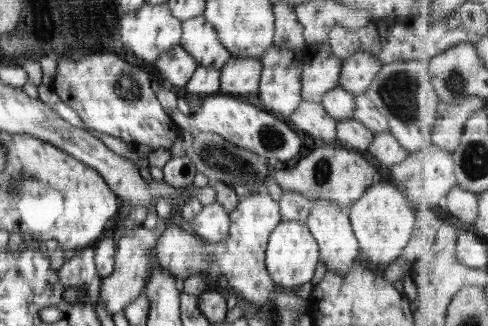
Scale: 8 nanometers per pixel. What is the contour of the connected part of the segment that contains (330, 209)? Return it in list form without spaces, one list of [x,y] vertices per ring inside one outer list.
[[[313,199],[313,206],[309,210],[306,223],[310,233],[319,245],[320,258],[325,262],[326,268],[334,270],[337,274],[345,274],[353,263],[360,259],[360,248],[352,231],[352,224],[348,213],[335,202],[329,199]]]

